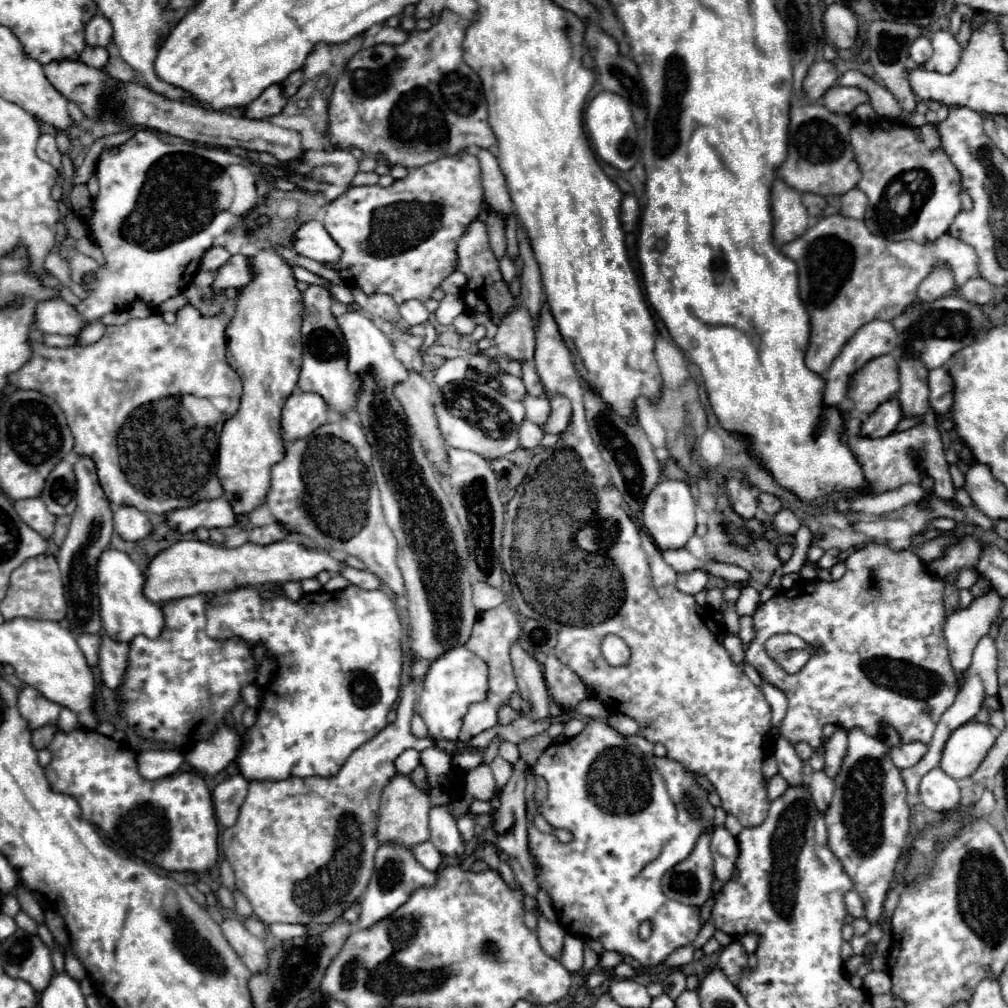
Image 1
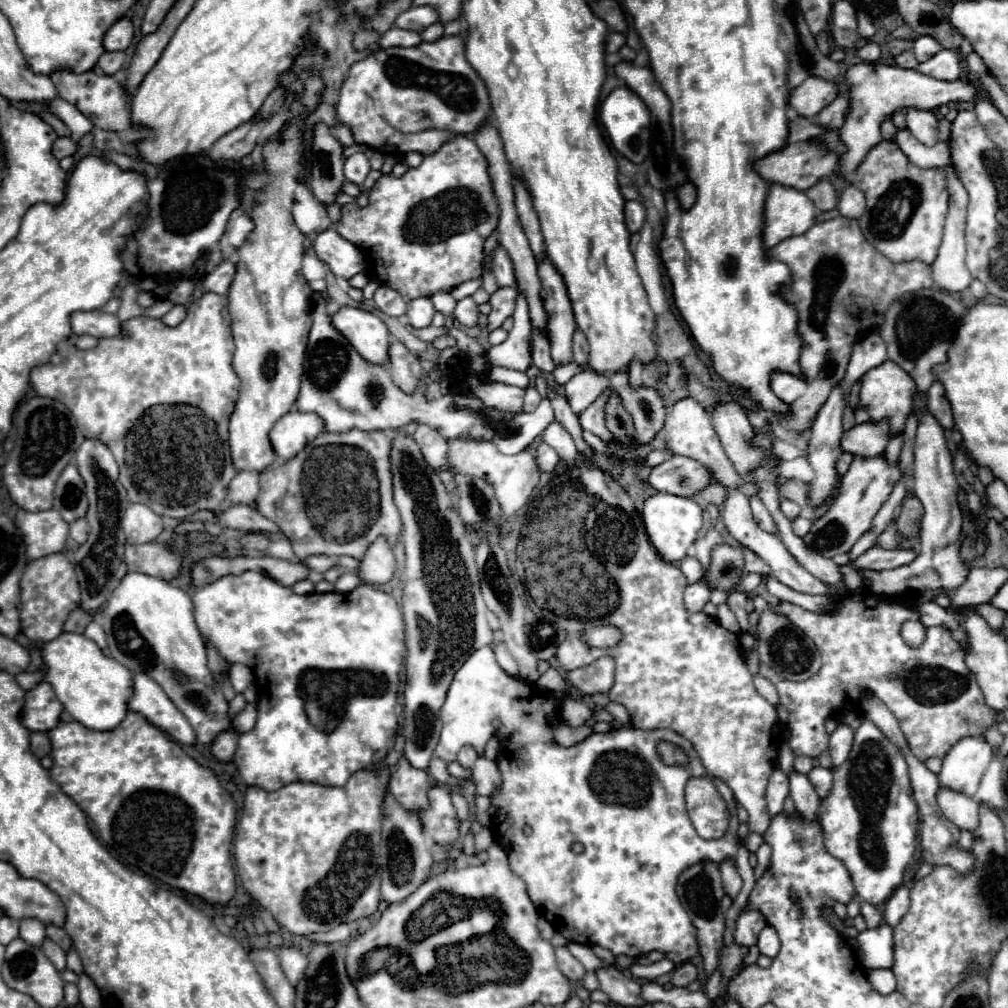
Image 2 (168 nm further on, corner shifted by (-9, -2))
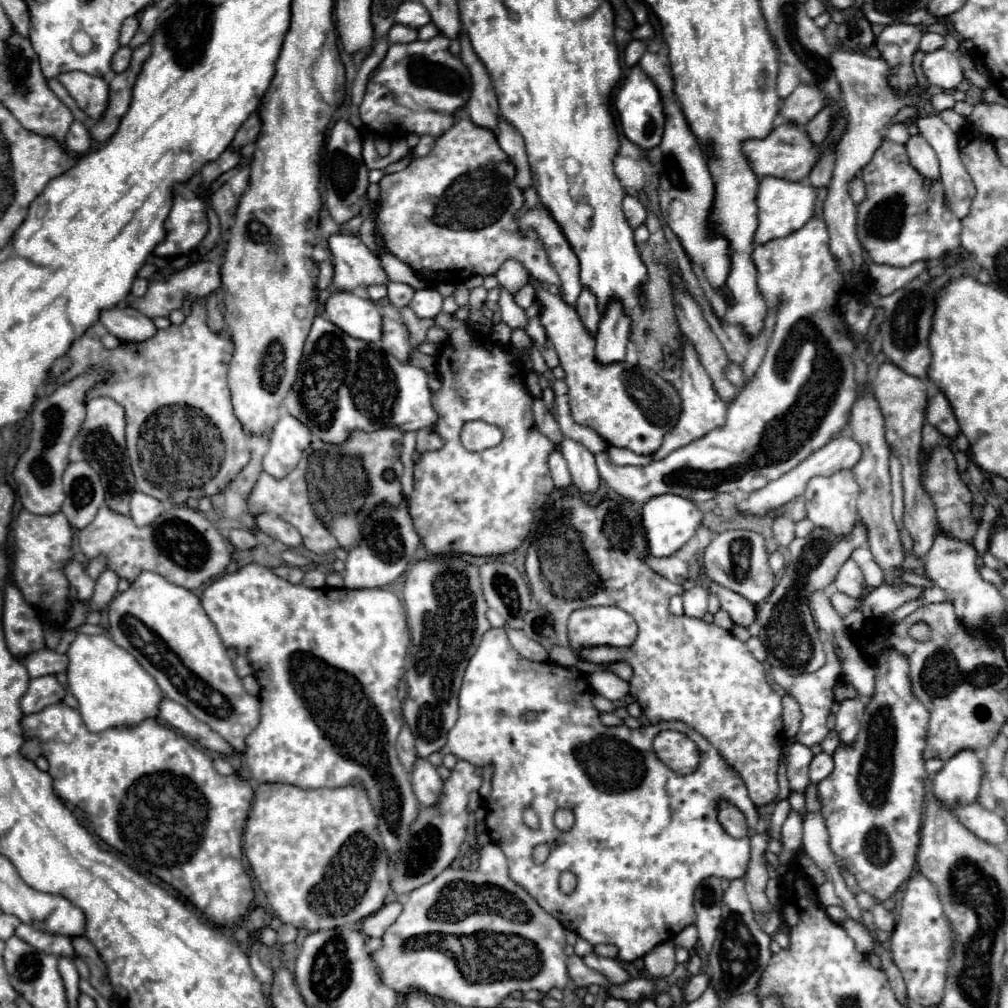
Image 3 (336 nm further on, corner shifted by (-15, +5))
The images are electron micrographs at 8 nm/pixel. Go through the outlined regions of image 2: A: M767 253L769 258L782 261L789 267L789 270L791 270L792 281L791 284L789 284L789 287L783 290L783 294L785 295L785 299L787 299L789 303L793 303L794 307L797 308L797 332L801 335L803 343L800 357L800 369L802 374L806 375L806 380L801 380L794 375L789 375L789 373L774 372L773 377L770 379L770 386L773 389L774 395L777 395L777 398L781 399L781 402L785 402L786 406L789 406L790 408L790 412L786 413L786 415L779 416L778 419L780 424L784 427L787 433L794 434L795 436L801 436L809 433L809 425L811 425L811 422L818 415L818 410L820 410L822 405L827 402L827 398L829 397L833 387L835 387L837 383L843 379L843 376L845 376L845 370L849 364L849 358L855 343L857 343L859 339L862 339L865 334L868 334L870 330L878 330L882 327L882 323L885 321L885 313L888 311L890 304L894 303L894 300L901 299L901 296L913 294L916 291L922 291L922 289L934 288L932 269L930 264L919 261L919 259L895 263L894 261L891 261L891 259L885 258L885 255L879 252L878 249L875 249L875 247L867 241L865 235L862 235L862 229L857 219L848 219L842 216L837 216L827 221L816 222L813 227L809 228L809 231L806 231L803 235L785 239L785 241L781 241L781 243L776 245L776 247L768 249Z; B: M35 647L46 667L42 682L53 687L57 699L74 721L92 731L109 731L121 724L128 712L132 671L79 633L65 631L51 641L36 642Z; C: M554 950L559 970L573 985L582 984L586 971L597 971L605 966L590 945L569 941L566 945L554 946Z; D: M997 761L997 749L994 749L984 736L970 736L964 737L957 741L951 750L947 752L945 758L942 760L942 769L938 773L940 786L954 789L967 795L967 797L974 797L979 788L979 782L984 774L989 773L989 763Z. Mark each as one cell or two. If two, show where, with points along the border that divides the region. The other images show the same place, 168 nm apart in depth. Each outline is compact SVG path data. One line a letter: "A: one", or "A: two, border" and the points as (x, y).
A: one
B: one
C: two, border (567, 944), (566, 948), (586, 970)
D: one

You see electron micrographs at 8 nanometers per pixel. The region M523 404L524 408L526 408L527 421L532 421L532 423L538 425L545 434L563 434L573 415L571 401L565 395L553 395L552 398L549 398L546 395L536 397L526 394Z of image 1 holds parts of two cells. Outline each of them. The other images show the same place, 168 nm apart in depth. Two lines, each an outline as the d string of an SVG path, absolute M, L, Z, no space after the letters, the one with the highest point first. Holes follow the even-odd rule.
M526 394L523 404L524 408L526 408L527 421L532 421L532 423L538 425L544 431L551 414L549 397L546 395L536 397Z
M553 395L549 400L551 414L544 432L545 434L563 434L573 415L571 401L565 395Z

